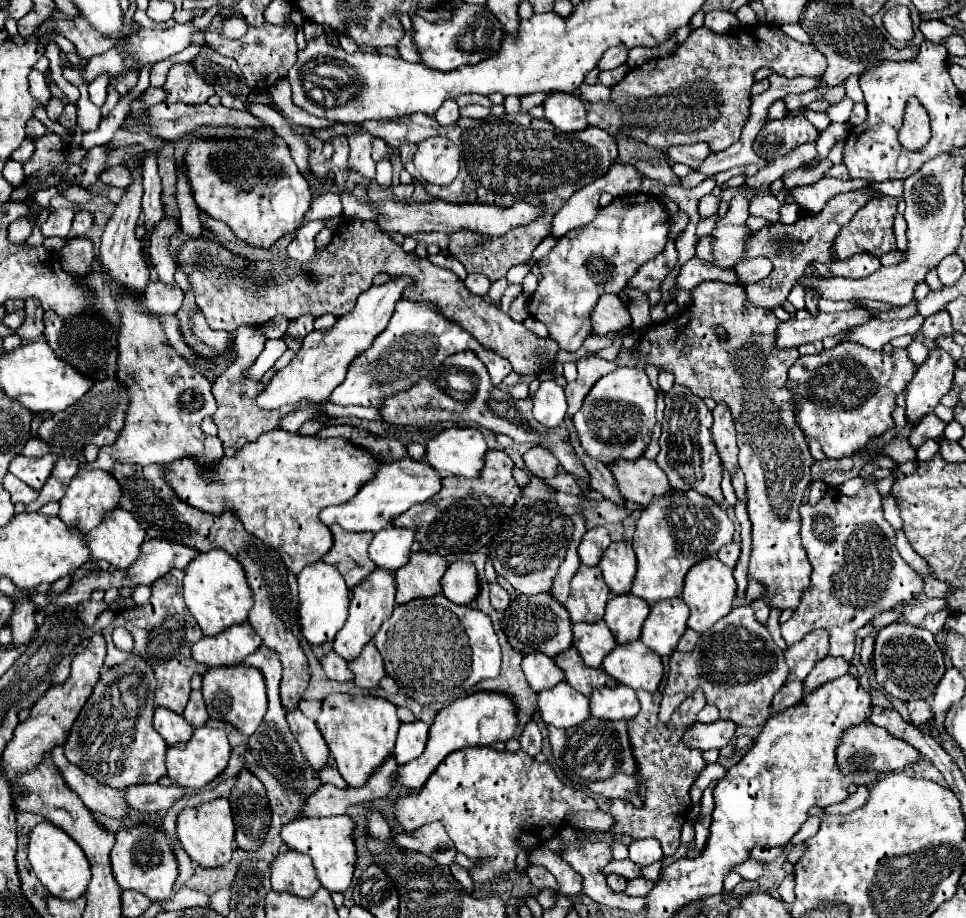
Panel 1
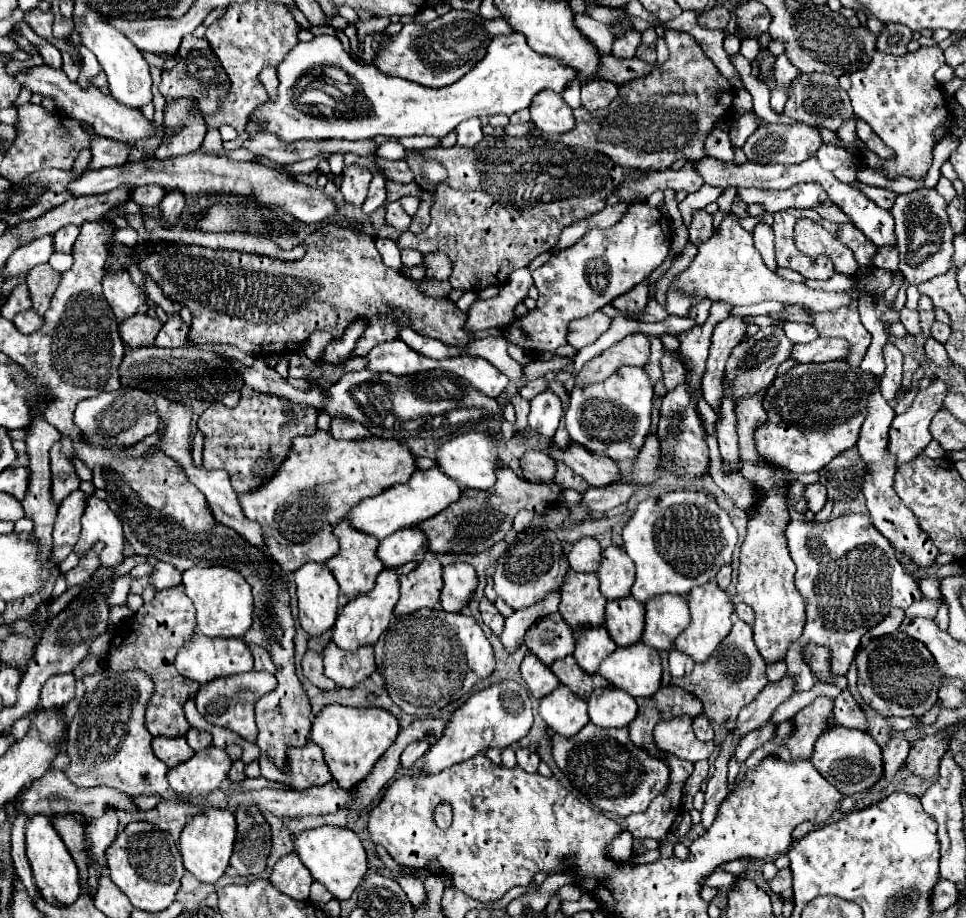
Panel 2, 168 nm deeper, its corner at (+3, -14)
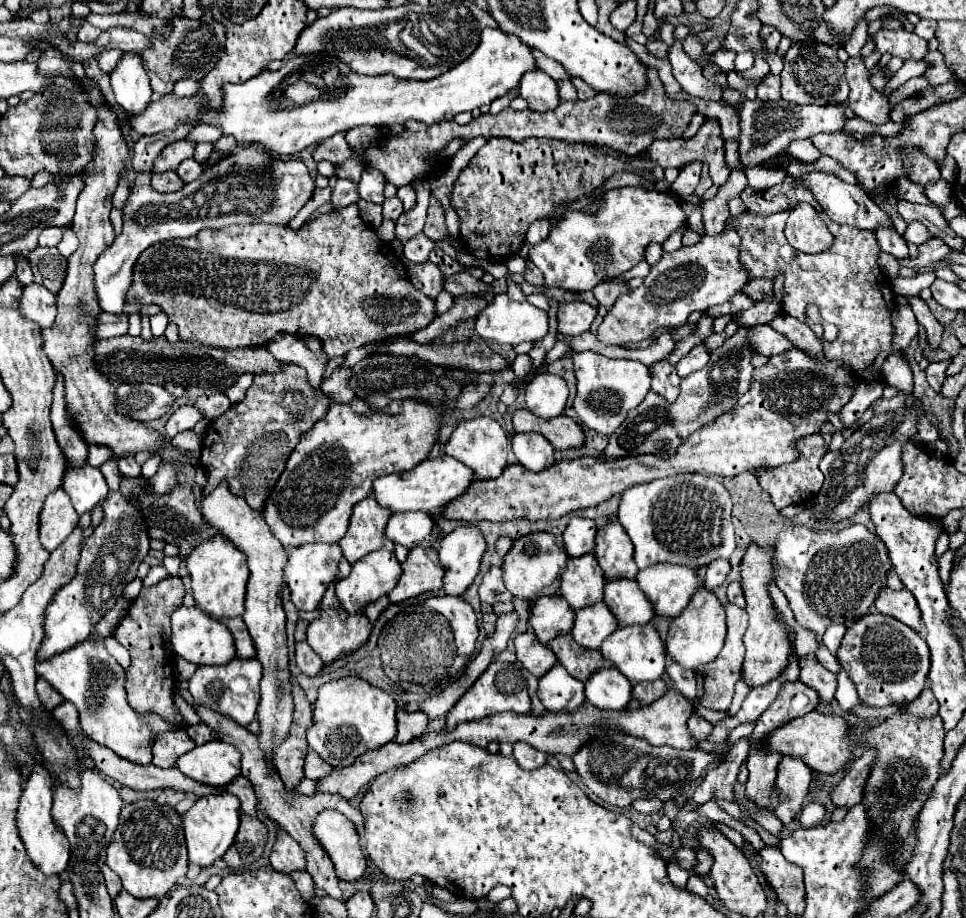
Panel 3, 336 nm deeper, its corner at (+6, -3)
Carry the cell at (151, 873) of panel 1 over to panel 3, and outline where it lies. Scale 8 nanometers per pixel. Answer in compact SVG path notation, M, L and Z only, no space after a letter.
M135 801L121 811L119 825L107 847L105 863L121 877L123 889L139 899L165 897L187 873L187 847L181 817L169 805Z

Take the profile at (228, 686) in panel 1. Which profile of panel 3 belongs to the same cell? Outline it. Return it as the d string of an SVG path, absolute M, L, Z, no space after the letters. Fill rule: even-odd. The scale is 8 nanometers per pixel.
M233 659L231 663L227 665L201 665L193 677L187 681L187 687L191 691L191 695L195 697L195 701L199 705L205 705L221 715L227 715L229 719L233 719L235 723L247 727L253 719L255 719L255 713L257 713L257 705L259 705L259 681L261 681L261 671L263 667L259 665L257 659ZM237 677L243 677L247 679L247 691L241 693L241 695L235 695L231 691L231 683L237 679Z

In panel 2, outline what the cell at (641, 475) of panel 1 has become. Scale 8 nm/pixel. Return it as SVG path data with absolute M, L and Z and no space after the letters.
M552 440L548 444L548 456L558 462L564 462L574 474L582 476L590 486L608 486L620 478L620 468L614 460L604 458L600 454L590 454L584 446L570 440L566 448L558 448Z

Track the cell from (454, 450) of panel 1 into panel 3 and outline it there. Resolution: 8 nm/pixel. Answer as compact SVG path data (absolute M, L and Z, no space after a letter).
M475 417L469 421L461 421L445 445L445 453L453 459L459 459L463 465L471 467L477 479L499 477L503 467L507 465L507 451L509 451L507 435L503 427L491 417Z

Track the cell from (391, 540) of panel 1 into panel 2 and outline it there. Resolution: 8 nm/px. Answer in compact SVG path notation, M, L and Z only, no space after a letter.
M402 528L386 536L378 546L378 558L386 568L400 568L410 560L422 562L426 552L426 536L418 528Z

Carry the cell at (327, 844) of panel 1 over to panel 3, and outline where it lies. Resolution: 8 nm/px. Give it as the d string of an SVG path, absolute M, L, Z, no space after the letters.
M321 811L311 833L335 865L337 879L355 881L365 871L365 855L353 823L337 811Z

